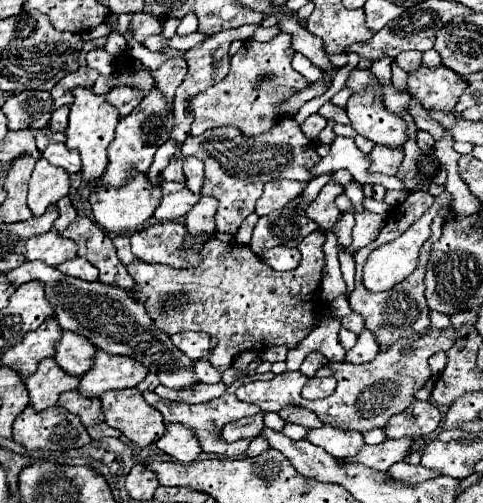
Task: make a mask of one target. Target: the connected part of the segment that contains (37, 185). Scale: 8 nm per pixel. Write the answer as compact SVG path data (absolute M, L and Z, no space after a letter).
M39 160L29 180L27 204L33 216L41 216L47 206L55 204L69 192L69 174L63 168L51 166L47 160Z

